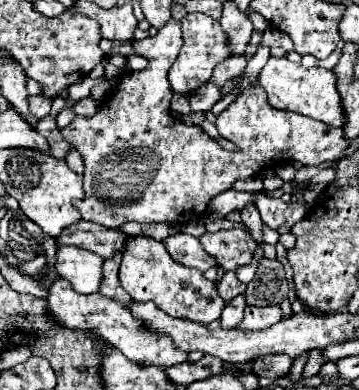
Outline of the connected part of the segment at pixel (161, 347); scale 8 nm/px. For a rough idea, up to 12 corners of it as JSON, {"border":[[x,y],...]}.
{"border":[[50,284],[50,320],[94,330],[132,362],[188,360],[168,336],[142,330],[126,306]]}

